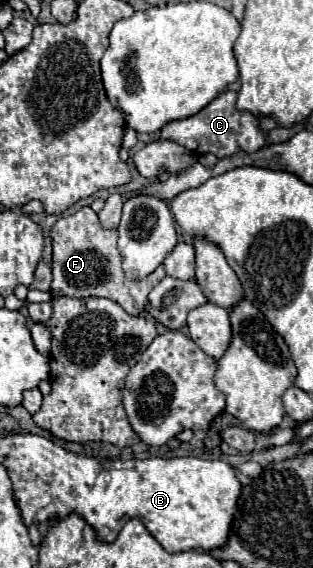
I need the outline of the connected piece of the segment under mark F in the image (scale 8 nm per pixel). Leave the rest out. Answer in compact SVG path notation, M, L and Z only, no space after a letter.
M84 206L70 216L62 216L52 226L50 236L52 236L52 254L54 254L54 264L52 264L54 296L72 296L72 298L100 296L118 302L128 314L138 316L144 310L148 292L166 276L164 266L158 266L158 270L154 270L154 274L146 276L144 280L128 280L120 270L122 256L116 248L118 232L102 228L98 222L98 214L90 206Z

